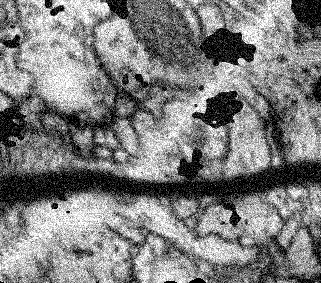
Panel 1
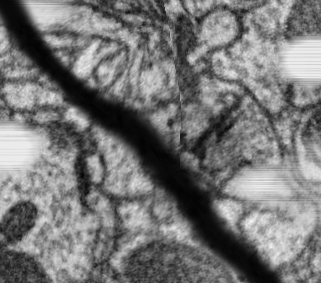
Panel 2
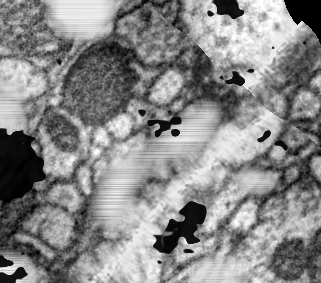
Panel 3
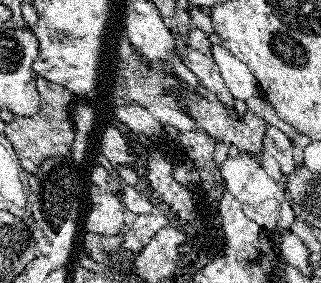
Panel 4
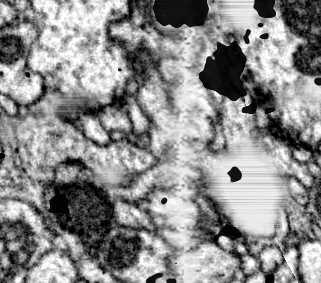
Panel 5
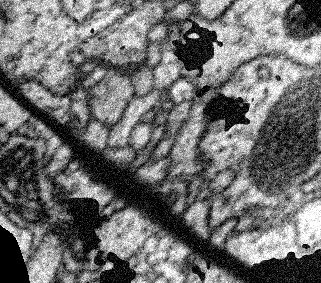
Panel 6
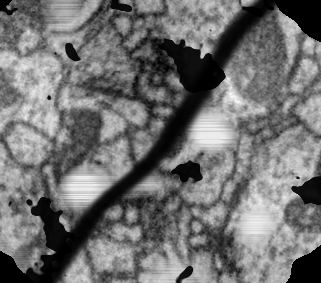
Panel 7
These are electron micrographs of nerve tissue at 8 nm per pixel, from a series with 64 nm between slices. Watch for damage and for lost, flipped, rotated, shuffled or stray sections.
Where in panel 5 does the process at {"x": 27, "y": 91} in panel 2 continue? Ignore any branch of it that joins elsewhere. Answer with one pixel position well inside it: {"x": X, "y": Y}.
{"x": 274, "y": 153}

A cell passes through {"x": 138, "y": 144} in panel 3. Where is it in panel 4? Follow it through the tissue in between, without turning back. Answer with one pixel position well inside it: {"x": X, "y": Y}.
{"x": 116, "y": 146}

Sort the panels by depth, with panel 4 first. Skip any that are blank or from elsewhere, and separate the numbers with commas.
4, 3, 5, 1, 7, 2, 6

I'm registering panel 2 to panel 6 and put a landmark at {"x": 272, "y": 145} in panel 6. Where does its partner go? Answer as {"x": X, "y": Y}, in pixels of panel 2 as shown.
{"x": 176, "y": 267}

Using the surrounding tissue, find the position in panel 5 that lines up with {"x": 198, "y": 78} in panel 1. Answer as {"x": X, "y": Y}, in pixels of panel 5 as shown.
{"x": 202, "y": 46}

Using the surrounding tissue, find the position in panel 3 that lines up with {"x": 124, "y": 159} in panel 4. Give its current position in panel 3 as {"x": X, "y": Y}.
{"x": 119, "y": 150}

